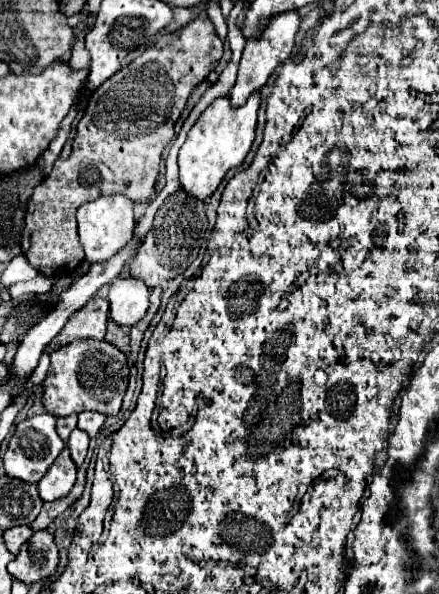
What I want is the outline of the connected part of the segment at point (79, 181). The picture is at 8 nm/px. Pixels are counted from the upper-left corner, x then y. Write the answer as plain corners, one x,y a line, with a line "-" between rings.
200,16
174,34
160,36
140,58
120,68
94,90
78,124
72,154
68,160
56,160
52,174
34,188
28,202
20,244
26,260
40,274
64,278
74,274
82,264
84,250
78,242
76,210
84,202
110,194
124,194
136,204
154,198
160,156
174,140
174,126
186,100
190,92
206,80
214,68
212,64
220,58
222,40
216,36
212,22

